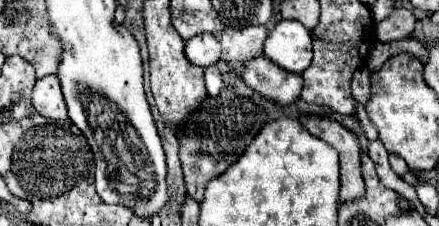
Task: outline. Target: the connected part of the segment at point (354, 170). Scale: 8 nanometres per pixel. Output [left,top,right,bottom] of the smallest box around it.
[302,116,364,202]

